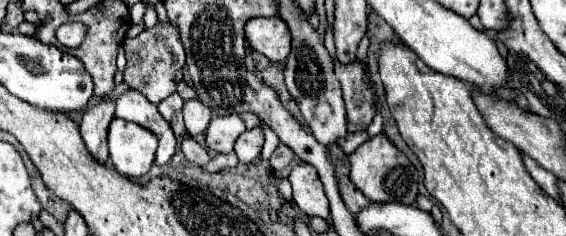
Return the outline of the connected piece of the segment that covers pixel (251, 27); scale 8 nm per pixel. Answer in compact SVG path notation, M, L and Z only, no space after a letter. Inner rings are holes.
M255 17L245 25L245 39L251 49L263 53L269 61L285 63L291 51L291 33L277 17Z

